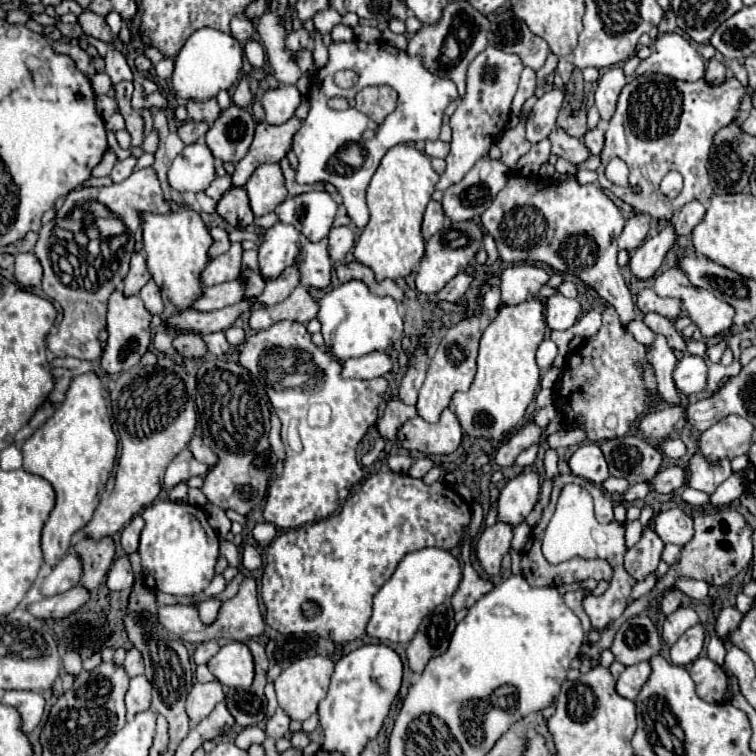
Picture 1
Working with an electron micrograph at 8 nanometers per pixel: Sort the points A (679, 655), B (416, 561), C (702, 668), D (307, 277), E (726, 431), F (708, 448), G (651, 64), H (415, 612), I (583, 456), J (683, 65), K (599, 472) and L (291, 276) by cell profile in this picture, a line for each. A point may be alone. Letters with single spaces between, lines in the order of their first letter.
A
B H
C
D
E F
G J
I K
L

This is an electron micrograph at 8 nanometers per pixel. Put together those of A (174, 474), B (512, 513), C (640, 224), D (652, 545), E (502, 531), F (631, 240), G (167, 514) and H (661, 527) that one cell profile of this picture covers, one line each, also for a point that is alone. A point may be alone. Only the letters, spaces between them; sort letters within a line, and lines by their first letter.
A
B
C F
D
E
G
H

